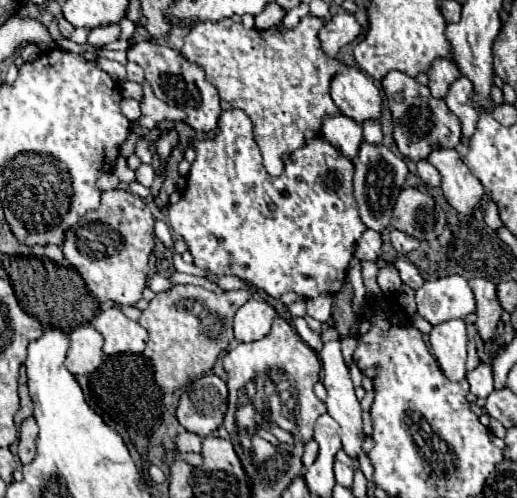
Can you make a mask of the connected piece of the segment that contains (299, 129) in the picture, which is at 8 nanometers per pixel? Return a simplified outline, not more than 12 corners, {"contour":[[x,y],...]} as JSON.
{"contour":[[324,19],[198,23],[182,55],[254,123],[272,177],[336,115]]}

